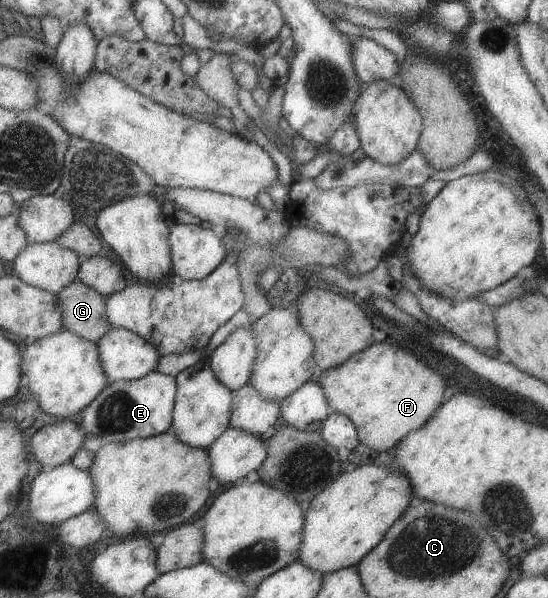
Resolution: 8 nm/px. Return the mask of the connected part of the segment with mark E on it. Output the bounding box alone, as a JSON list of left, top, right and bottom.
[81,371,177,443]

